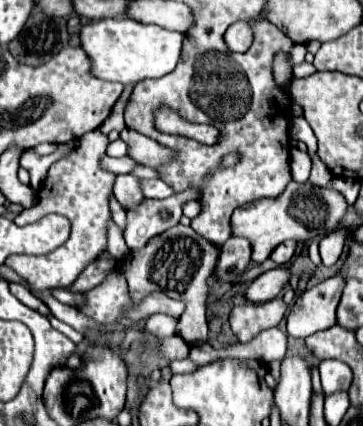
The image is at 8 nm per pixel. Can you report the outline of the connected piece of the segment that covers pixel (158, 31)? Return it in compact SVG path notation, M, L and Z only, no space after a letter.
M129 17L101 19L81 29L81 47L93 59L93 75L103 81L135 85L145 79L159 79L175 69L181 59L185 33L169 31L157 25L145 25Z

